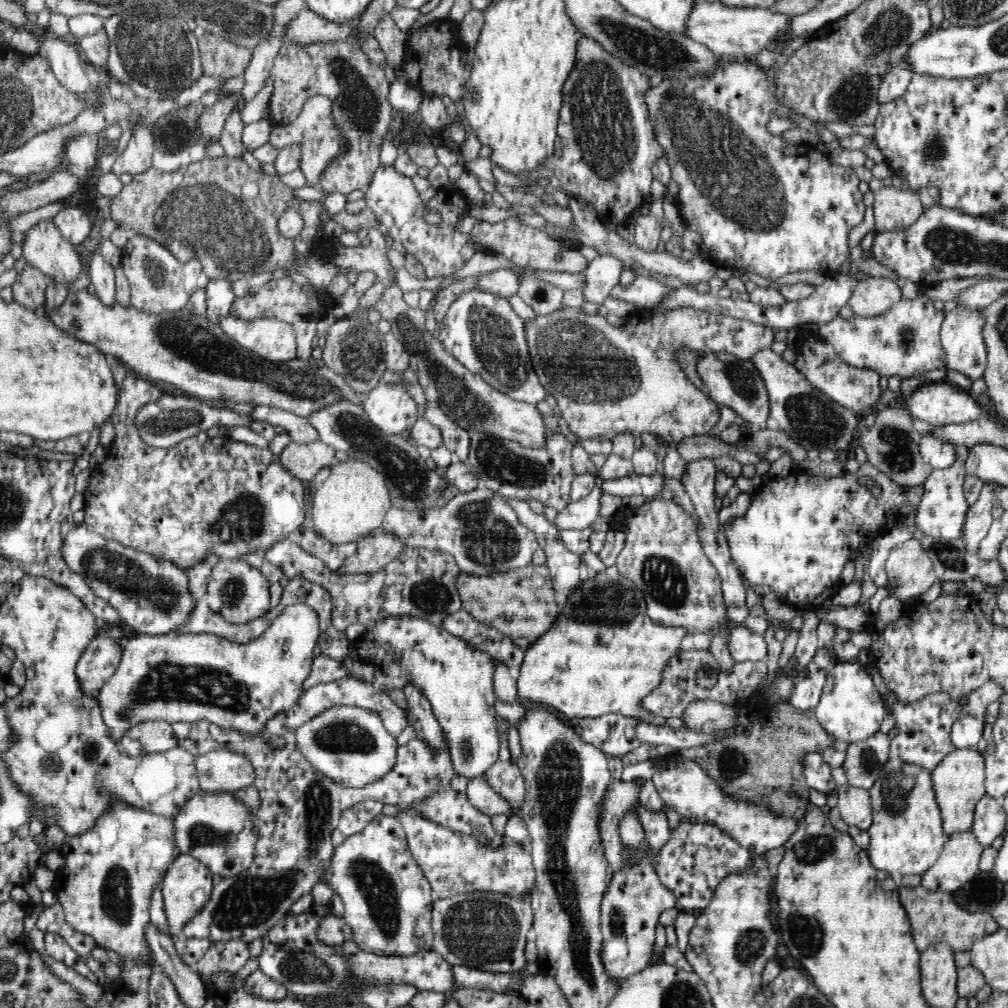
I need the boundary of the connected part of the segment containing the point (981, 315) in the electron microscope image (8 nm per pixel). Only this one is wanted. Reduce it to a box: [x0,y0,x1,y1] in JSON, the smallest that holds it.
[939,305,986,381]

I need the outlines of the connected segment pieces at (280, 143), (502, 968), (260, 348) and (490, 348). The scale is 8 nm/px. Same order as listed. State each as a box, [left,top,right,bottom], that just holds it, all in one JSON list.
[[268,95,349,187],[431,893,533,973],[218,313,296,361],[438,288,547,405]]

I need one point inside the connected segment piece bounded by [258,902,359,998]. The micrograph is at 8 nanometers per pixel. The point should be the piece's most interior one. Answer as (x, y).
(291, 955)

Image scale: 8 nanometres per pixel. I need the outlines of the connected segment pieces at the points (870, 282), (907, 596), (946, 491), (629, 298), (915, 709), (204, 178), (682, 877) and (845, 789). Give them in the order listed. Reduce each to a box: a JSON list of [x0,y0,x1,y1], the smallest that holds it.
[[849,276,902,317],[885,536,937,602],[914,457,969,540],[610,276,674,309],[886,693,962,772],[108,157,297,282],[655,817,751,910],[837,783,873,831]]

